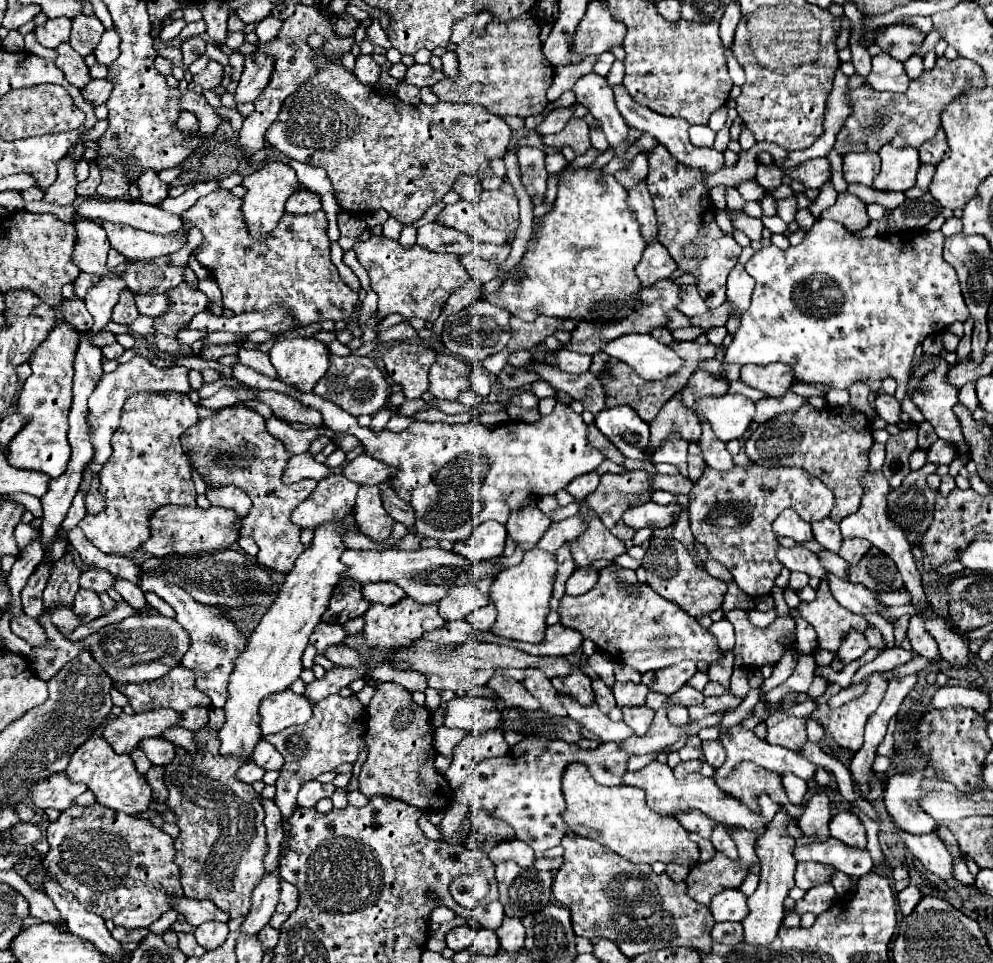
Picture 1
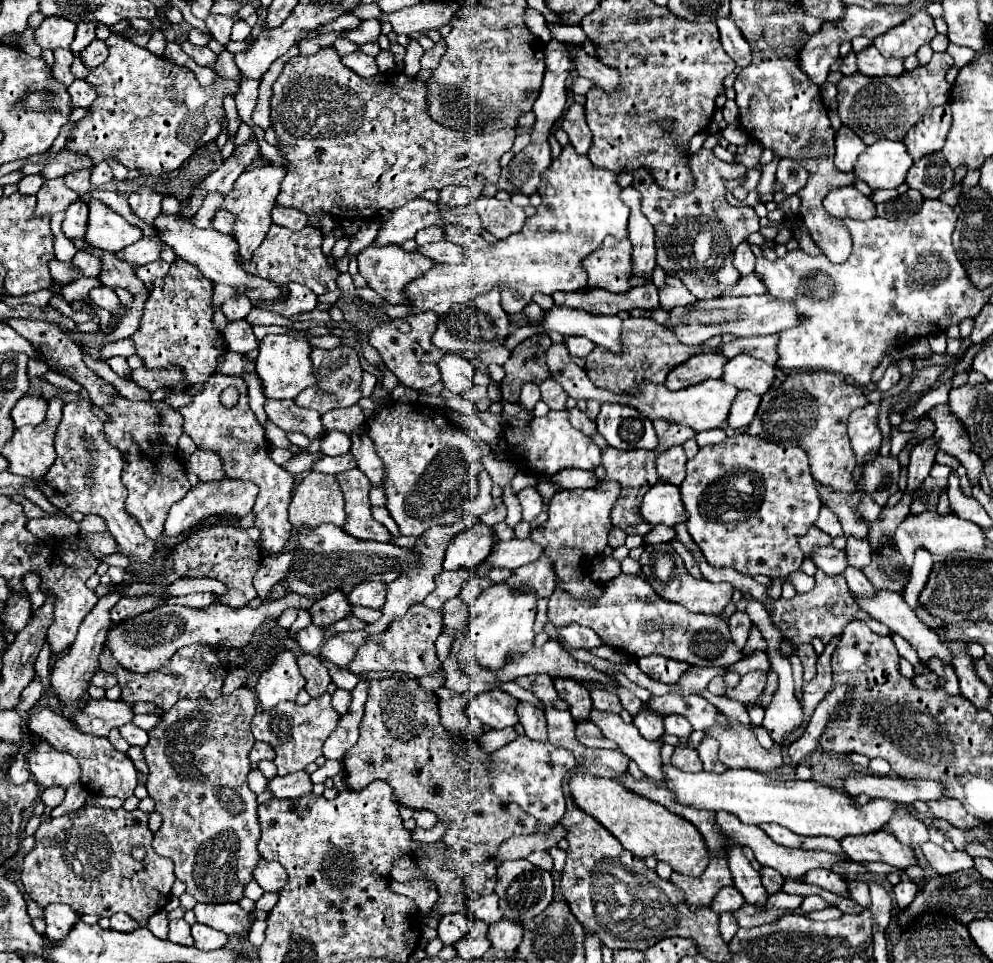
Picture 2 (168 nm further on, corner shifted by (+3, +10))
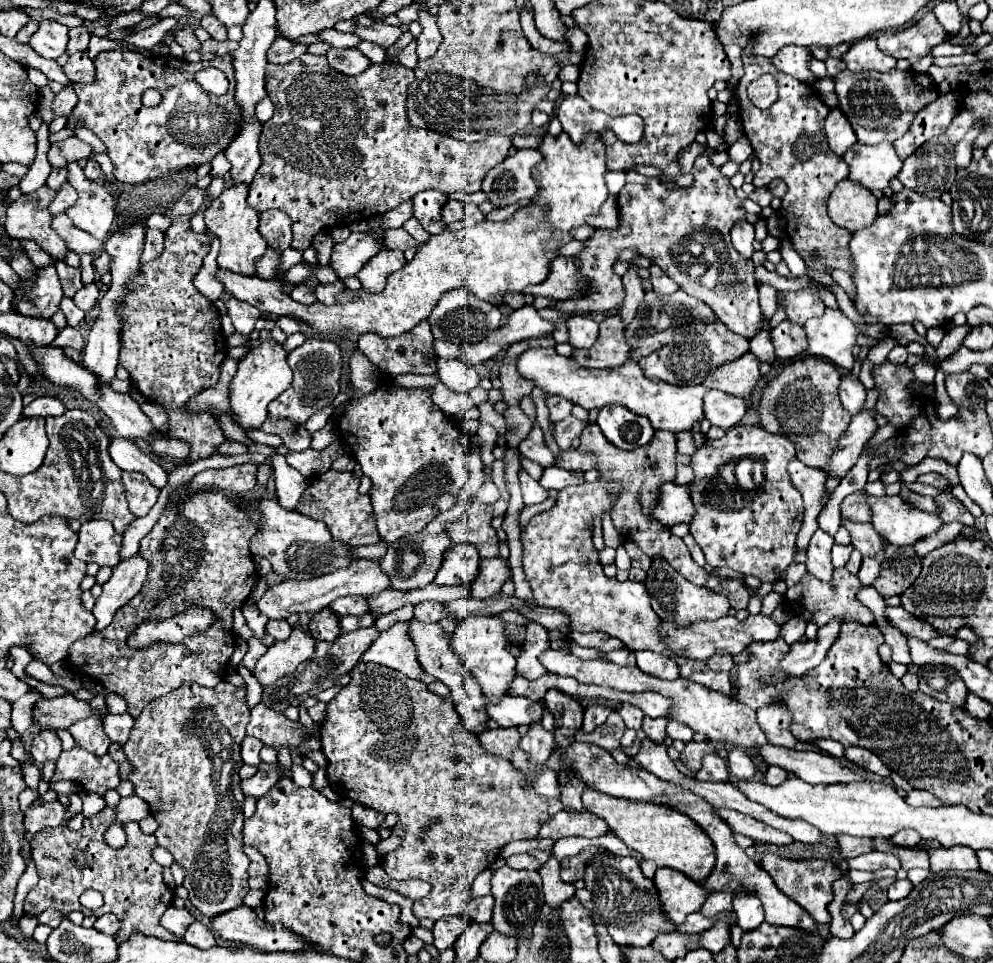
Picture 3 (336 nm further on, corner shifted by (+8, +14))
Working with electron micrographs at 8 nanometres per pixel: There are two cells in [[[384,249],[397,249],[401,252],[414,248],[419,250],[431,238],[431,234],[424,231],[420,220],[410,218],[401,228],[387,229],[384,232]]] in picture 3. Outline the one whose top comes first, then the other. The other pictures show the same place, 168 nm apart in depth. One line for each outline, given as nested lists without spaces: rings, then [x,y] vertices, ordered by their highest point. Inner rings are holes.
[[[416,217],[410,218],[410,220],[404,222],[404,225],[402,225],[401,228],[404,228],[405,232],[408,232],[408,235],[412,236],[414,241],[423,245],[431,238],[431,234],[424,231],[422,224],[420,224],[420,220]]]
[[[404,228],[387,229],[384,232],[384,249],[397,249],[401,252],[414,248],[419,250],[423,246],[421,243],[417,243],[412,239],[412,236],[405,232]]]

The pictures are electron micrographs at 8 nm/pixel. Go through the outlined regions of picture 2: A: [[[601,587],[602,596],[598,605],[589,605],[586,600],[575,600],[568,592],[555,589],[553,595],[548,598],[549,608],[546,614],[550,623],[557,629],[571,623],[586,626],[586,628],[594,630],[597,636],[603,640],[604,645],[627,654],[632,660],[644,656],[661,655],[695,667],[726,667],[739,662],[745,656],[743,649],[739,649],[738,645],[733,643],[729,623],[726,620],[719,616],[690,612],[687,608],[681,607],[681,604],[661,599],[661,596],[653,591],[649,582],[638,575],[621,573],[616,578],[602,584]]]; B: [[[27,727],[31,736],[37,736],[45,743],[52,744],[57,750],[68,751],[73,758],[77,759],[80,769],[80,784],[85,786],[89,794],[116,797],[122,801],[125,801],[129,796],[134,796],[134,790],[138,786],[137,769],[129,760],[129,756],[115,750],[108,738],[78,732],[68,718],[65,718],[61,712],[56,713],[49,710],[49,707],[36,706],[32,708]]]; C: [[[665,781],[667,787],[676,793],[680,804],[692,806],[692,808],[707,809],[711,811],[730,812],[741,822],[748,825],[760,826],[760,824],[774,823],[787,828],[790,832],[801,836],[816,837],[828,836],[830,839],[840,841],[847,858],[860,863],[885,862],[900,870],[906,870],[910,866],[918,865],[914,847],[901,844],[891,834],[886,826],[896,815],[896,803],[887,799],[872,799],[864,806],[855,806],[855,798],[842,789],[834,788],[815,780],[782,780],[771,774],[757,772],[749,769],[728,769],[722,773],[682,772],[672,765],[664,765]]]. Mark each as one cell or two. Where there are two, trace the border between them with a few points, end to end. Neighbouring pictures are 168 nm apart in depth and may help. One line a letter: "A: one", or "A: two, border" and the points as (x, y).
A: one
B: one
C: two, border (885, 829), (873, 831), (869, 834), (847, 835), (840, 841)

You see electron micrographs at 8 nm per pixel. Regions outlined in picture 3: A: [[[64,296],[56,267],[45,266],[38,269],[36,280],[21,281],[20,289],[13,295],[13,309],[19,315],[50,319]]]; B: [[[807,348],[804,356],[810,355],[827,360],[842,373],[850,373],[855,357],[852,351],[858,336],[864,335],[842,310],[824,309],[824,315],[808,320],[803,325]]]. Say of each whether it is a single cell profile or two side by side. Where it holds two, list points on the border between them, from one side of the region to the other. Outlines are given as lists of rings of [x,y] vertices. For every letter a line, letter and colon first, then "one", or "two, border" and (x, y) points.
A: one
B: one

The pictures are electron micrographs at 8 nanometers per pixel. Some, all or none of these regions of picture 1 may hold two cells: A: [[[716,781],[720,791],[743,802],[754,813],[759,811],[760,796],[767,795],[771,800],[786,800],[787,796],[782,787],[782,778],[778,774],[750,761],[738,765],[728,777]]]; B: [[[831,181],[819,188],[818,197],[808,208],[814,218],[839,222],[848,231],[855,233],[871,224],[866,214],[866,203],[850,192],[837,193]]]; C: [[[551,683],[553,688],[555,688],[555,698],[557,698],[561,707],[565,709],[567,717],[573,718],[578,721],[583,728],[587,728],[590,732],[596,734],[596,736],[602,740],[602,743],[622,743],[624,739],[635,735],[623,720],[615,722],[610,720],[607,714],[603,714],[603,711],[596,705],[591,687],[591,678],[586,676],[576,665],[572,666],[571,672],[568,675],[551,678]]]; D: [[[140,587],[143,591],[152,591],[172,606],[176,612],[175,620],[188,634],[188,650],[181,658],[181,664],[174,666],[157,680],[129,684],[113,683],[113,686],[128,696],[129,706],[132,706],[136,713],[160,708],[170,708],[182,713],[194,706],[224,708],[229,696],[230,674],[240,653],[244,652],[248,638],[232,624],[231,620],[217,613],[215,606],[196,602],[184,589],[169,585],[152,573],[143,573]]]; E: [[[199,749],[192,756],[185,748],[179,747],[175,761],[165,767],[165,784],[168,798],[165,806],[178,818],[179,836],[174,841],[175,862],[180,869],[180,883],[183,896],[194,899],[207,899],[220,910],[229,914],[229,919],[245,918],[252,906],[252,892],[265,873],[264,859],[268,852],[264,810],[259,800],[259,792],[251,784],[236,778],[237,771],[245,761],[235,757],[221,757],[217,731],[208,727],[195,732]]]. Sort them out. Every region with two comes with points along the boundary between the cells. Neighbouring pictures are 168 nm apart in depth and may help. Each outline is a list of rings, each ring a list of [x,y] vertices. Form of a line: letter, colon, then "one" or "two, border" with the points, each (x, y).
A: one
B: two, border (837, 193), (835, 201), (819, 214), (819, 218)
C: two, border (555, 691), (562, 690), (573, 694), (581, 702), (594, 702)
D: two, border (180, 664), (190, 670), (194, 678), (194, 685), (209, 699), (211, 706)
E: one

